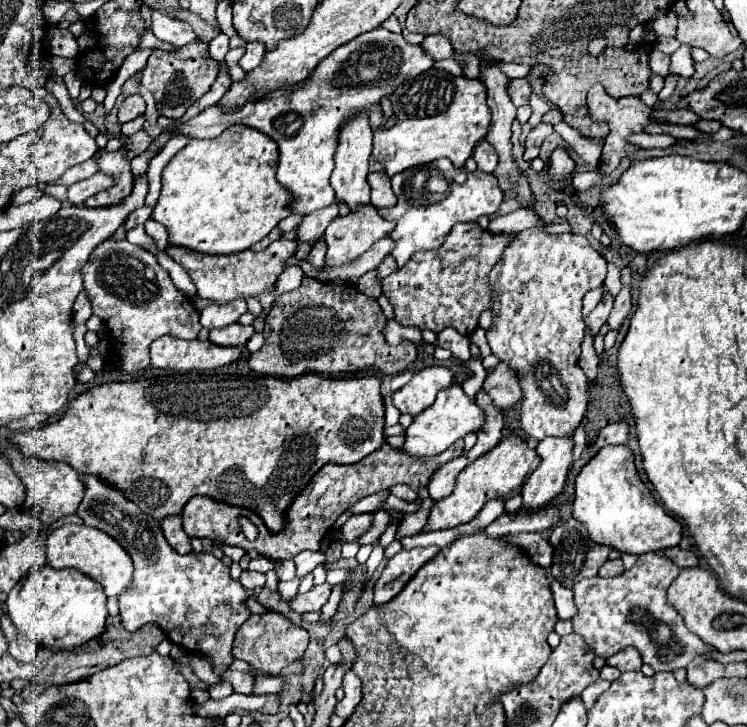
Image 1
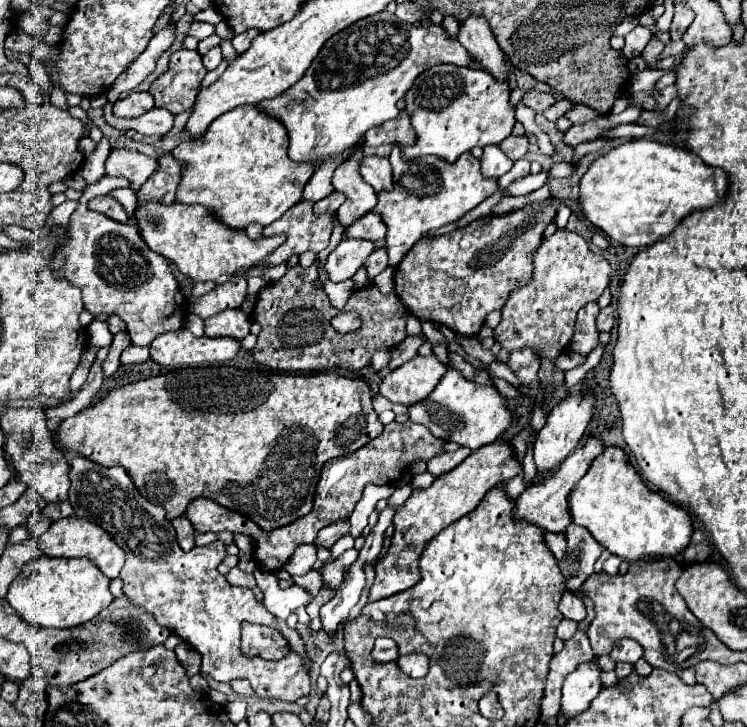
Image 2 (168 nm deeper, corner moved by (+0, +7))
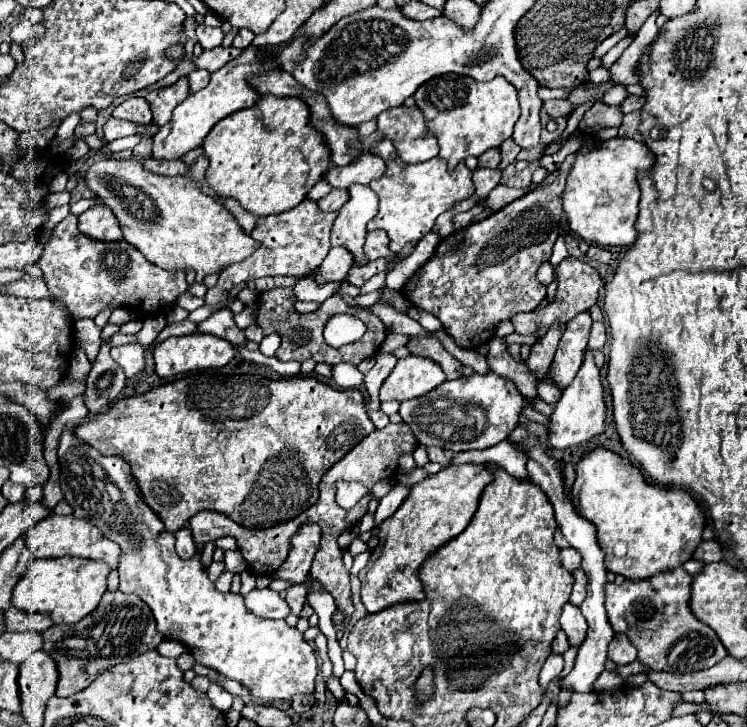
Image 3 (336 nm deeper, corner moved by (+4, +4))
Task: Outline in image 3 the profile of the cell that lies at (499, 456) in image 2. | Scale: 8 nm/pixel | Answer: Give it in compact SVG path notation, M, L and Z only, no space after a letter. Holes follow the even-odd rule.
M463 463L441 469L429 475L421 483L411 487L409 497L387 521L379 525L379 557L367 565L367 571L359 573L361 579L361 601L367 613L377 613L389 605L401 601L421 601L425 599L423 583L417 577L423 559L453 539L470 523L483 489L493 481L493 471L489 465ZM459 477L459 479L453 479ZM383 527L383 529L381 529Z

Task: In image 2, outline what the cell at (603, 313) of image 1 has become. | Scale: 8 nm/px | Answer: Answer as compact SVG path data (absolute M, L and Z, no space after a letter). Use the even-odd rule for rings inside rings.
M591 302L589 306L579 310L577 322L575 322L575 334L573 334L571 344L569 344L569 348L573 352L587 356L593 348L597 348L597 344L599 344L599 332L595 328L597 314L599 314L597 302Z

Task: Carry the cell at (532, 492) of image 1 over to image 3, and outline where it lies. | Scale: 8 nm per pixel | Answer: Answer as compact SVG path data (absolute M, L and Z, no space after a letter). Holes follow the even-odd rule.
M587 351L585 361L573 379L573 383L563 391L561 399L555 403L553 415L549 417L547 427L547 443L555 451L565 451L567 447L589 441L605 427L605 403L603 403L603 385L599 379L599 369L593 361L593 355Z

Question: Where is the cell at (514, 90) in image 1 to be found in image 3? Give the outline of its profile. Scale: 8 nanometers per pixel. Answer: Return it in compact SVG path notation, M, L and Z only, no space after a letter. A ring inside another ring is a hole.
M553 99L553 101L543 101L543 109L547 111L547 115L549 117L563 117L563 115L567 115L573 107L569 105L569 101L565 101L565 99Z

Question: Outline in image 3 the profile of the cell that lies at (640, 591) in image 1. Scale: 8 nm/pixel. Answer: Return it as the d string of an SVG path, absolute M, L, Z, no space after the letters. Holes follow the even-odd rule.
M681 567L671 571L661 571L649 579L633 581L625 579L621 585L607 583L605 585L605 611L609 617L609 623L615 633L625 633L631 643L639 651L639 661L655 671L671 671L671 673L691 673L701 671L717 665L721 659L727 657L727 651L723 643L719 641L717 633L701 623L691 611L689 611L689 585L691 575L687 575Z

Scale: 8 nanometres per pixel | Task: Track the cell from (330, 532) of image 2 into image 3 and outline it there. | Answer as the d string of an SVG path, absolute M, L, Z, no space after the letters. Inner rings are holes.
M303 525L303 529L299 529L297 535L291 539L289 557L277 569L275 577L303 583L303 579L309 575L319 543L321 543L321 529L317 525Z

